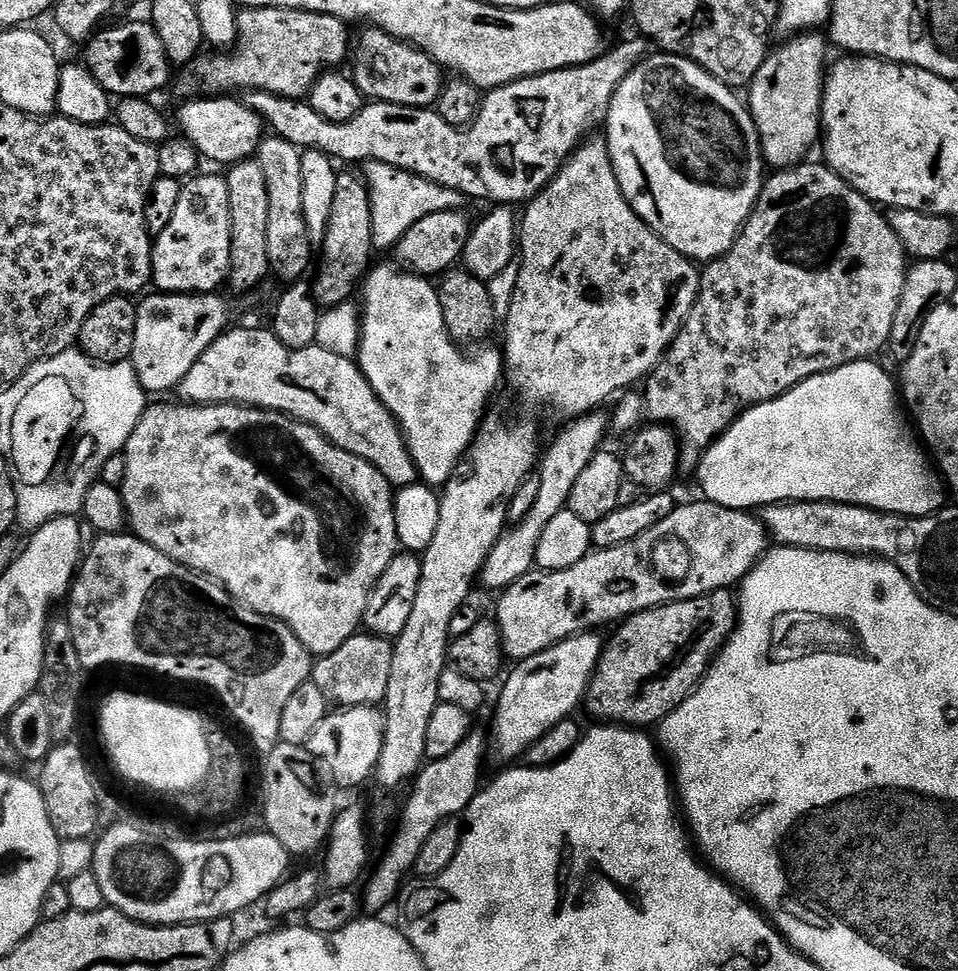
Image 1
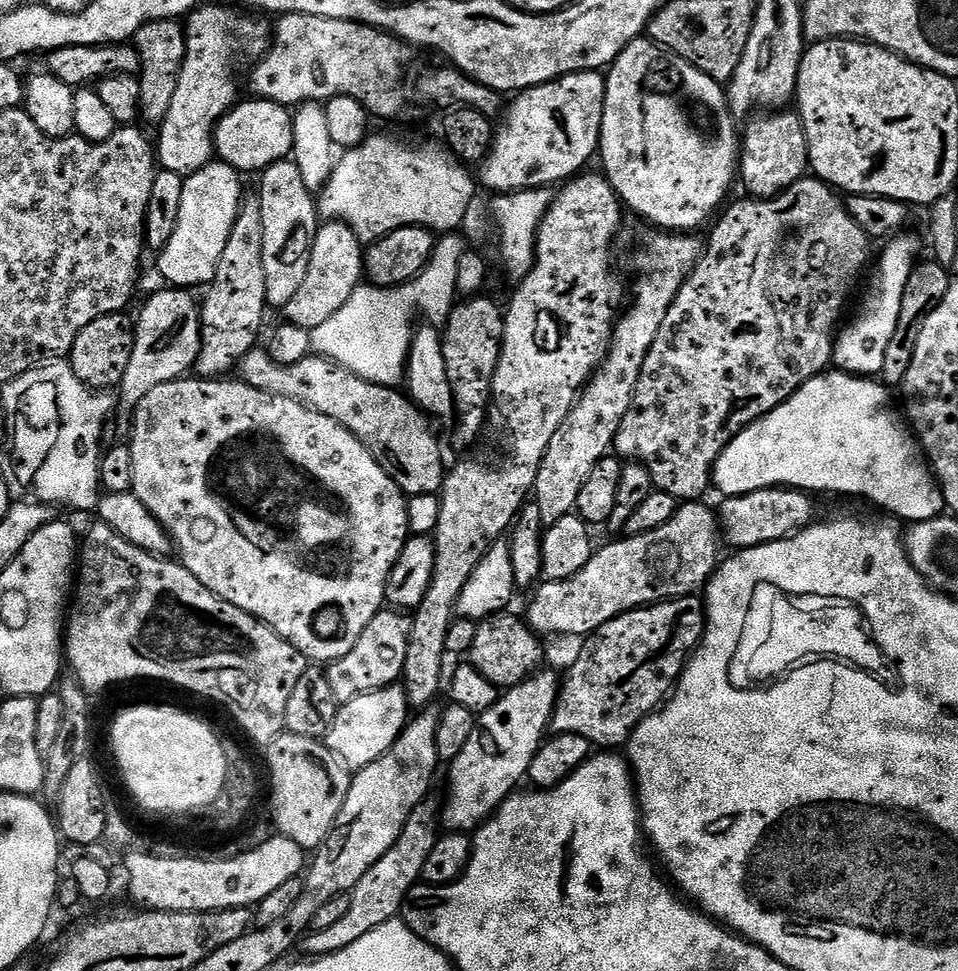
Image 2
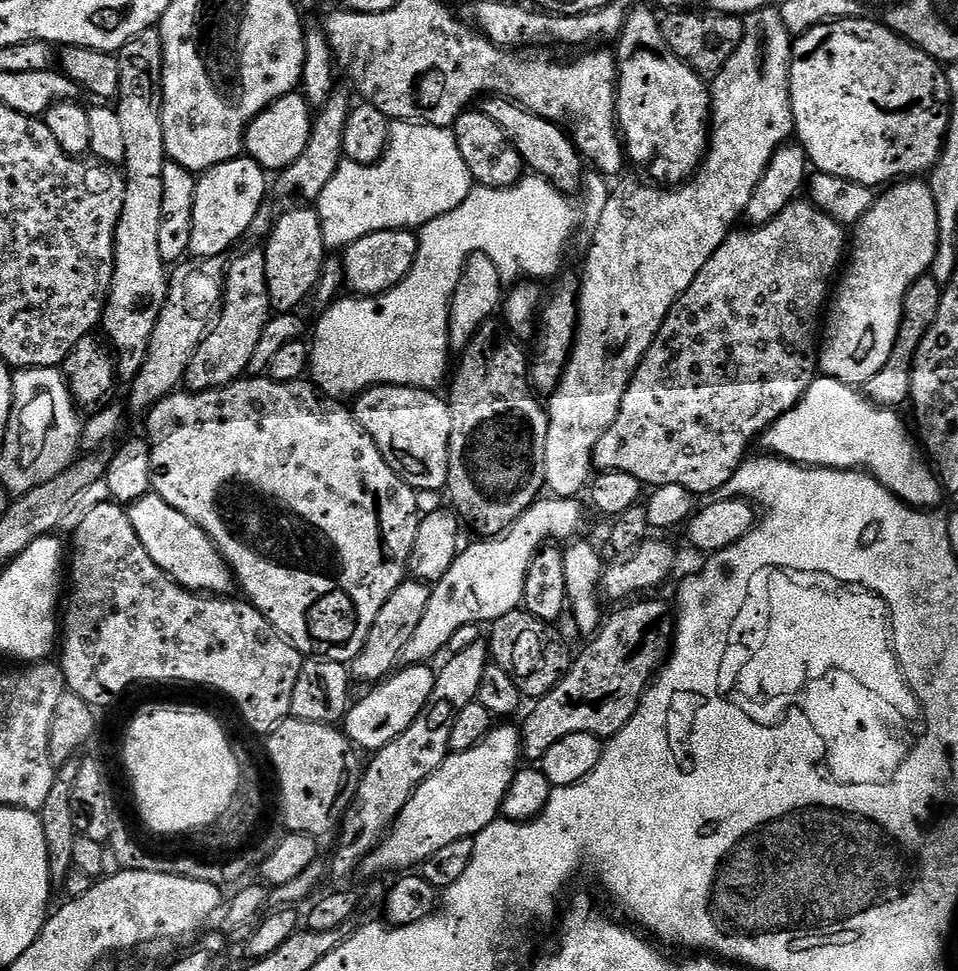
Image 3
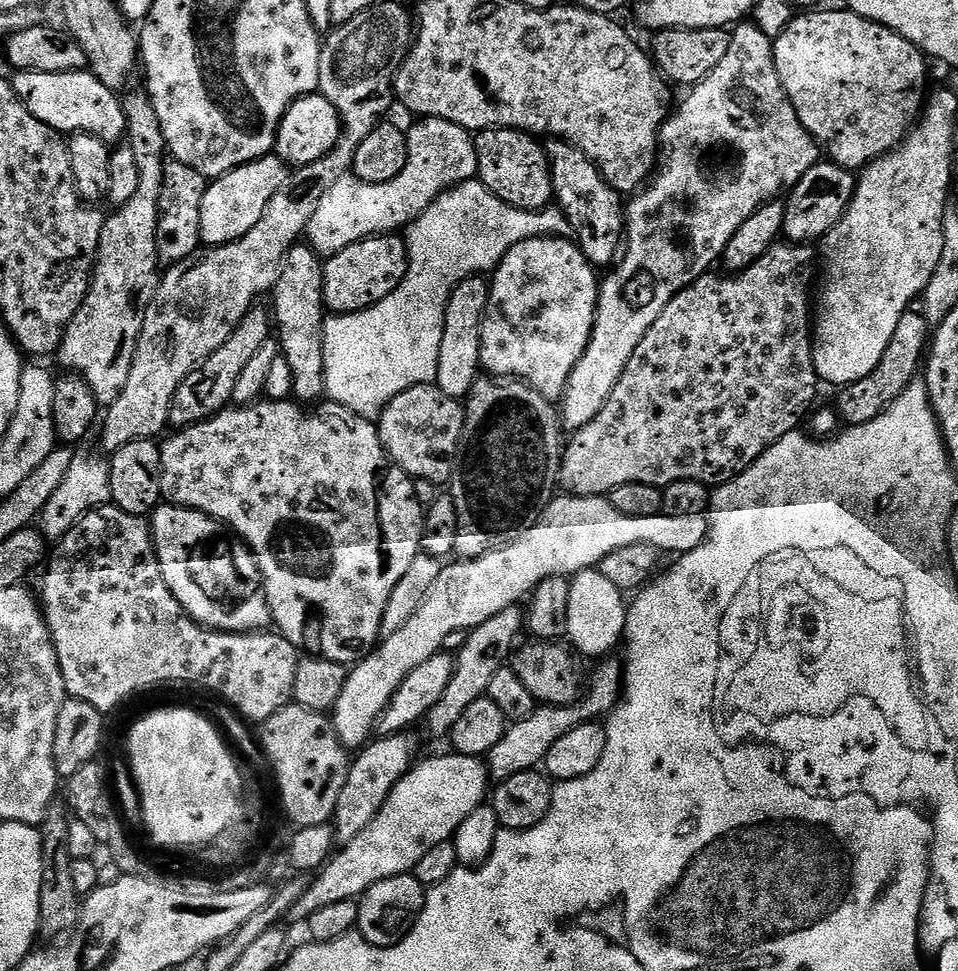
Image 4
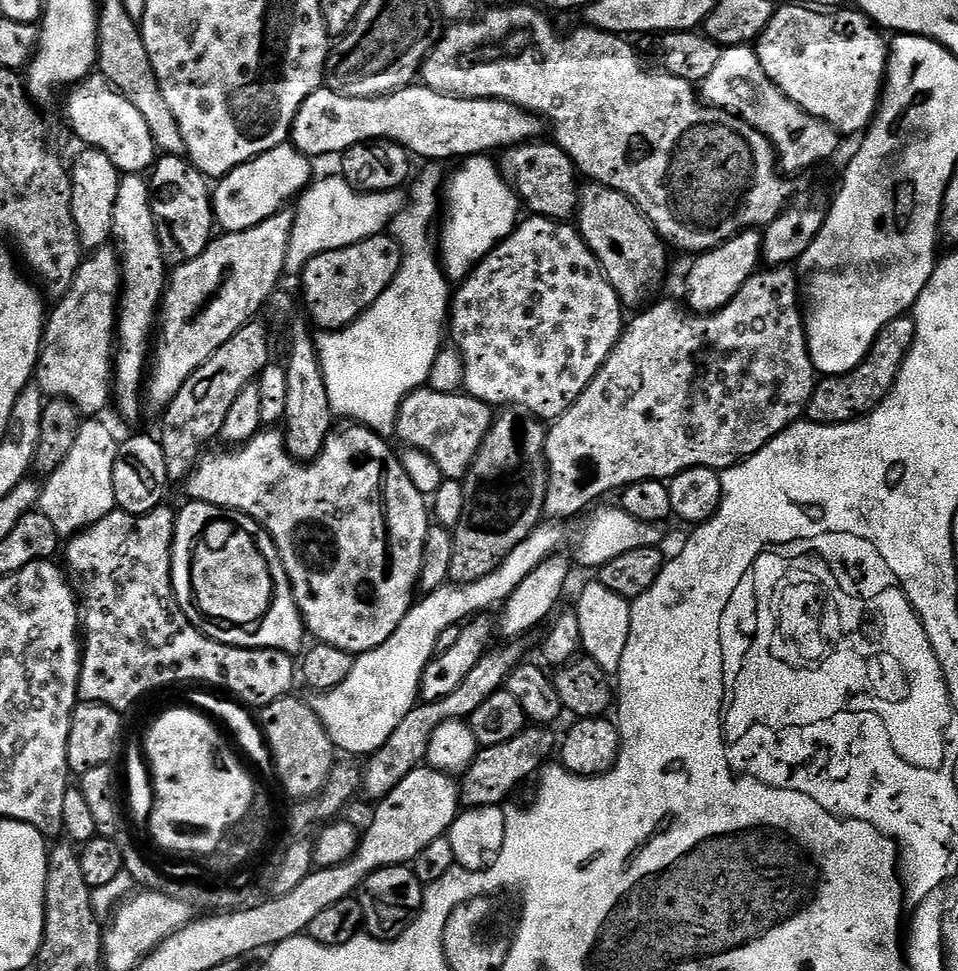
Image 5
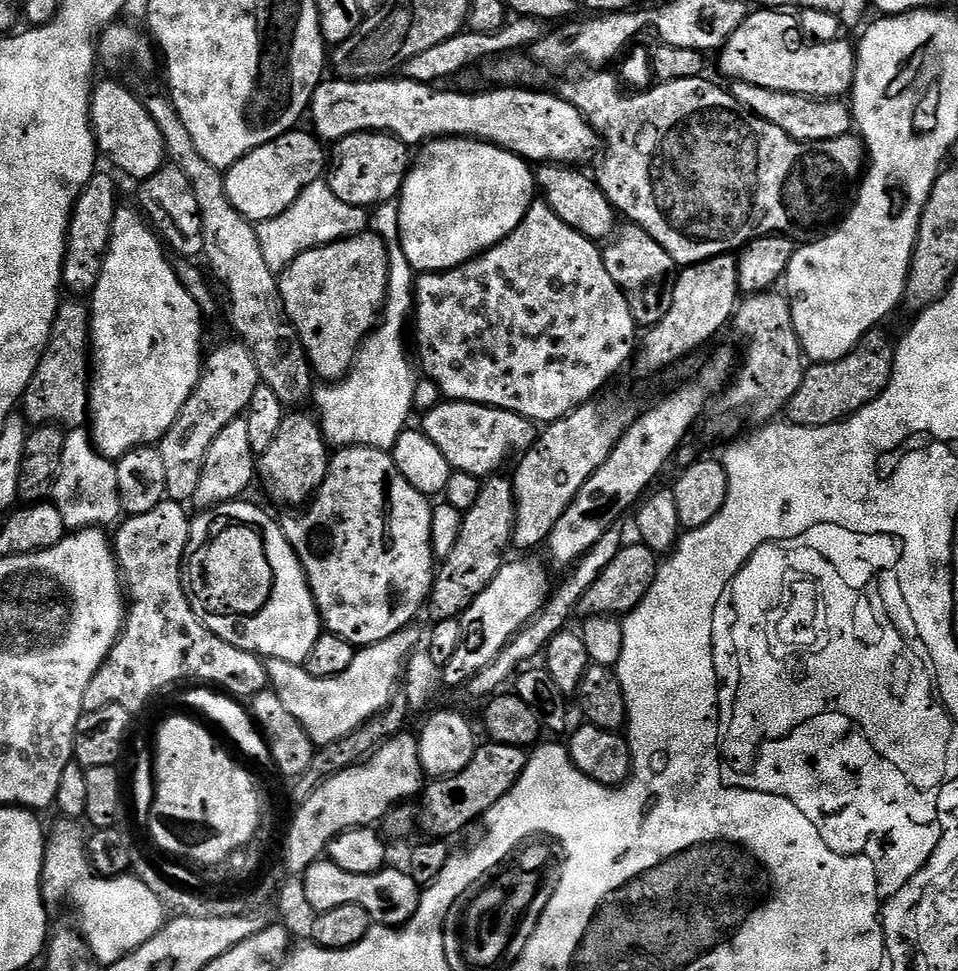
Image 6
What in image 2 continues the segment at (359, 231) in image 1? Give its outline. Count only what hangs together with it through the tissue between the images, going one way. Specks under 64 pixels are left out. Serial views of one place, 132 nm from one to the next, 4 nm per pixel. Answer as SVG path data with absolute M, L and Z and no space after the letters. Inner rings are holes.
M330 220L321 223L316 230L314 246L310 250L310 266L306 270L306 278L300 289L286 302L282 316L287 323L302 326L309 330L322 326L331 316L338 314L346 302L350 302L350 294L360 287L365 279L364 254L365 245L354 234L350 226L341 220Z

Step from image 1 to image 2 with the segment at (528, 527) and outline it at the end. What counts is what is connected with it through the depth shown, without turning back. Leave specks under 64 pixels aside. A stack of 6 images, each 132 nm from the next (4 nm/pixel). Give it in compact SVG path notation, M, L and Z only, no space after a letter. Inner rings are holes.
M667 230L655 234L657 236L650 237L636 256L636 285L633 288L631 285L630 303L612 329L608 357L588 381L562 426L558 426L558 434L550 438L546 458L542 458L534 489L534 503L538 510L542 510L544 526L558 522L558 518L569 515L575 509L586 474L598 466L603 456L613 451L618 426L622 426L622 418L626 410L630 410L640 371L654 338L658 338L662 318L666 318L666 310L670 310L676 293L688 281L688 275L694 271L702 255L702 240L696 237L699 235Z

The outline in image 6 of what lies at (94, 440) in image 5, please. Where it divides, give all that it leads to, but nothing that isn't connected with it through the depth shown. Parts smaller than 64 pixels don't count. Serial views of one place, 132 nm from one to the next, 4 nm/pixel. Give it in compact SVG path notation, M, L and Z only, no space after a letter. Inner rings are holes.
M87 427L73 428L67 433L66 446L62 450L62 470L58 474L58 482L54 482L50 500L56 505L58 514L62 514L62 522L68 530L103 529L108 526L104 524L115 525L121 519L115 463L96 449L92 433Z

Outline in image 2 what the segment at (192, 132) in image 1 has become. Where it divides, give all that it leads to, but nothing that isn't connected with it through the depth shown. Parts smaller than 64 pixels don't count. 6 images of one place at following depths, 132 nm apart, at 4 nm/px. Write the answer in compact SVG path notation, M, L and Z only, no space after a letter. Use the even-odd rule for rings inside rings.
M248 98L245 104L244 101L237 103L216 124L215 155L241 174L259 174L274 162L291 157L294 142L292 118L293 113L285 105L269 100Z

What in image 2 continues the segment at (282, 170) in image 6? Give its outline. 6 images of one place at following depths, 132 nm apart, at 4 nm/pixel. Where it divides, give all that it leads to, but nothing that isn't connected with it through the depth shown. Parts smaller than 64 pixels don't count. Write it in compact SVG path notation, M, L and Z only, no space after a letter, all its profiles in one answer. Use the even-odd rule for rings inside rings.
M223 162L207 164L185 179L178 226L174 226L170 242L158 256L160 272L171 287L196 290L199 284L207 286L212 283L222 250L226 250L226 242L230 242L230 230L234 230L234 222L246 195L240 180L241 173Z

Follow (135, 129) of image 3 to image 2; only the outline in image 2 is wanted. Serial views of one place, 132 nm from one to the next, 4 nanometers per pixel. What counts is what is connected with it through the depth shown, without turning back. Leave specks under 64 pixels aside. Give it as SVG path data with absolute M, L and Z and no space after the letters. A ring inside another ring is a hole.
M155 20L145 22L134 37L136 53L140 55L140 71L138 79L142 98L140 99L140 115L143 123L159 126L166 118L166 110L170 110L170 102L174 102L174 90L178 90L178 78L186 58L186 38L184 24L180 20Z

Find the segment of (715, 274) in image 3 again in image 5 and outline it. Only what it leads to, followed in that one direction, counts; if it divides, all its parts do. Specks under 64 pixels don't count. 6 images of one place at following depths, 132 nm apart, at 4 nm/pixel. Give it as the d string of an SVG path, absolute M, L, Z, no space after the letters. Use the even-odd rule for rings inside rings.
M772 266L763 272L757 271L734 294L734 298L717 312L693 314L691 311L679 308L672 300L661 299L652 302L643 310L637 311L636 316L627 321L620 341L614 346L610 358L598 370L596 377L582 390L582 394L556 420L551 421L544 438L544 463L548 468L548 489L544 498L545 517L556 522L565 522L571 516L579 514L583 508L591 509L611 488L623 490L634 482L643 480L669 481L682 470L691 468L715 468L723 470L739 464L747 456L754 455L762 446L766 446L779 434L785 432L791 424L797 423L805 415L808 400L818 383L816 367L808 353L808 339L804 333L804 318L802 315L802 296L798 291L798 276L791 267Z

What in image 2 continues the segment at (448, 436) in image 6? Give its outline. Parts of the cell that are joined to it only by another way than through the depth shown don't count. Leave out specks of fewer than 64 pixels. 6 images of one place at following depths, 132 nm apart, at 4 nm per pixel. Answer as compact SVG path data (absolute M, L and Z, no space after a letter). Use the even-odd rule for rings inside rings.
M253 350L247 352L240 361L238 376L245 384L272 394L294 398L305 404L307 408L318 410L326 414L326 418L334 418L334 422L346 426L346 430L350 430L350 434L357 436L366 446L366 450L374 454L382 470L386 470L386 474L394 478L394 482L404 492L405 497L436 494L443 488L446 464L444 468L444 456L440 453L440 440L436 437L435 430L428 425L429 417L421 412L403 391L386 384L375 384L364 380L349 368L343 368L340 364L315 354L302 358L302 362L294 362L294 366L282 366L274 362L274 358L270 358L266 350Z

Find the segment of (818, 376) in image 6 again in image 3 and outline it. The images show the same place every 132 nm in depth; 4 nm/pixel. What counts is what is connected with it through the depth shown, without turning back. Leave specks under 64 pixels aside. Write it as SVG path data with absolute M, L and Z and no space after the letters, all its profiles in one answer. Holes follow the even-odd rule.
M932 275L919 276L912 283L910 290L904 295L904 313L900 319L900 329L896 335L896 345L892 348L890 358L874 378L870 378L866 385L866 395L877 408L899 409L899 404L908 404L912 395L912 367L918 354L918 346L922 346L922 338L934 326L940 313L940 298L942 286Z

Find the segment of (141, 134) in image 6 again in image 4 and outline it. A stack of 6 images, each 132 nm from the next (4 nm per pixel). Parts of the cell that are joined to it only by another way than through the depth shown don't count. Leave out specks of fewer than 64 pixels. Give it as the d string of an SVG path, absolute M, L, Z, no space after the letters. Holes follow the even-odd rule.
M20 70L15 73L16 77L11 77L10 83L12 89L16 91L17 98L26 106L26 110L30 110L30 114L34 114L42 122L46 122L46 126L55 128L57 132L61 134L75 134L77 132L89 132L92 136L100 136L106 142L112 142L125 135L128 130L128 123L126 122L126 114L124 113L124 105L122 103L121 97L117 95L113 89L108 88L106 85L94 75L90 70L85 70L83 72L33 72L31 70Z

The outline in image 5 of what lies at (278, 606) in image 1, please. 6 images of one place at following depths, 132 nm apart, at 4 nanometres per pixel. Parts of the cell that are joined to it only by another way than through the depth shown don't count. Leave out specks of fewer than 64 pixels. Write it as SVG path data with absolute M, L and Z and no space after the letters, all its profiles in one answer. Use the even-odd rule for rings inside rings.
M363 426L344 427L348 428L337 427L328 433L318 458L311 461L311 463L301 462L288 455L287 450L284 449L283 431L261 430L255 436L249 438L246 443L239 445L235 451L205 451L201 455L196 467L188 473L182 487L184 487L184 492L188 495L187 499L189 501L209 504L215 508L231 508L232 511L246 514L250 518L257 520L260 525L263 525L263 528L268 532L274 542L274 546L278 550L281 562L284 564L284 570L288 575L288 582L292 587L292 594L296 599L296 606L300 611L301 618L304 619L307 635L313 641L321 644L338 646L338 650L359 654L382 646L382 642L386 642L386 638L390 638L390 634L394 634L394 630L398 630L402 618L406 618L408 609L414 603L414 595L417 593L418 581L420 579L424 543L426 542L426 534L430 527L430 504L426 496L420 493L410 478L407 477L406 470L403 469L401 464L401 457L396 452L395 454L392 453L391 446L384 441L387 439L381 433L372 432L369 428Z

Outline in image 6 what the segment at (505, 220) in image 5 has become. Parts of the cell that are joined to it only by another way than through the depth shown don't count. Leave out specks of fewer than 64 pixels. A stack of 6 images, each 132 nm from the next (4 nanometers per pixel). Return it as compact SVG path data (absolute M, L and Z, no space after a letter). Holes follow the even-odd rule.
M449 136L423 145L420 157L408 169L404 189L400 191L400 241L406 250L406 262L413 272L445 272L462 266L467 260L503 242L522 222L537 195L534 168L529 161L505 148L463 136Z

